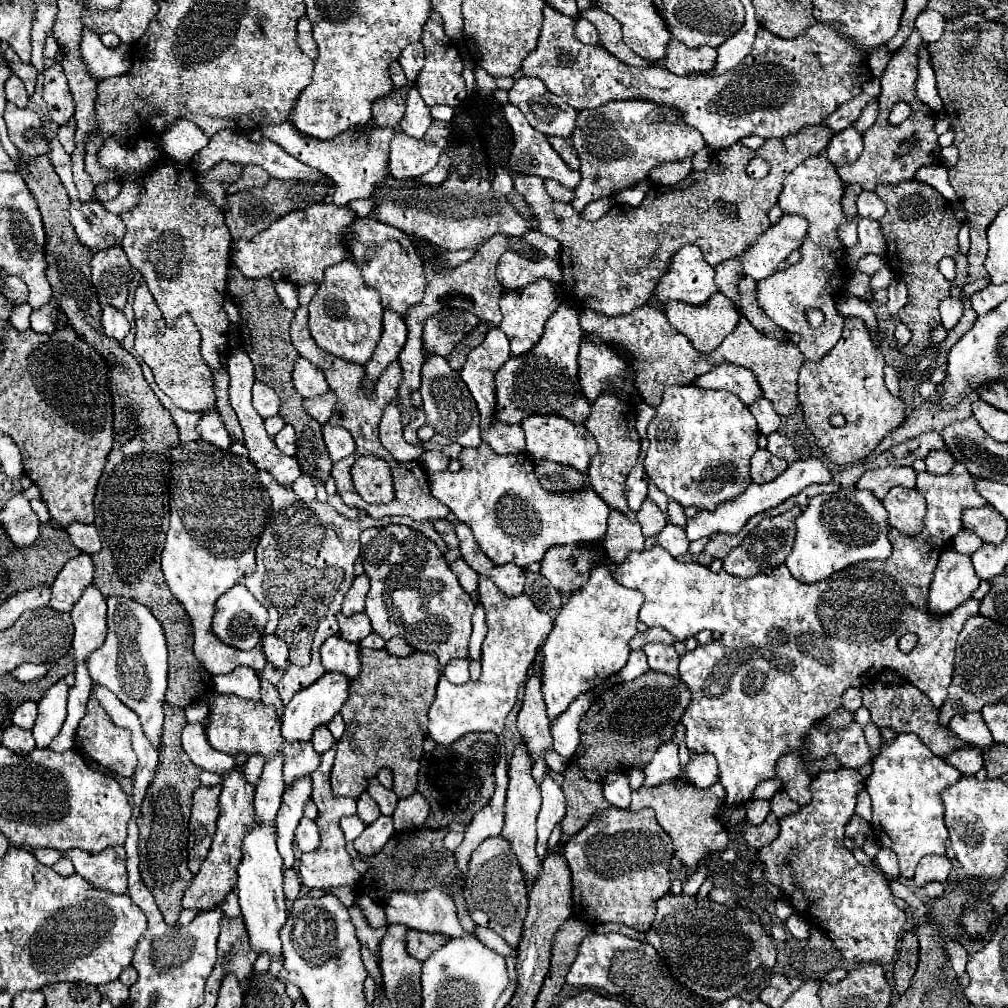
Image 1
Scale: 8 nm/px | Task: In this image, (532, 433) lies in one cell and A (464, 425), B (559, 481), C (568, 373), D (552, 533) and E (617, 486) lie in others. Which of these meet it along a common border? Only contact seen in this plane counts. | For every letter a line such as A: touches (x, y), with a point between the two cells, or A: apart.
A: apart
B: touches (561, 463)
C: touches (552, 414)
D: touches (528, 456)
E: touches (595, 442)

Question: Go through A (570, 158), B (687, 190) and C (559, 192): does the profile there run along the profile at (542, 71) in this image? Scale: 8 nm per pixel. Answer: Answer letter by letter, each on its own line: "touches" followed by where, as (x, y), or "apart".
A: apart
B: touches (793, 133)
C: apart

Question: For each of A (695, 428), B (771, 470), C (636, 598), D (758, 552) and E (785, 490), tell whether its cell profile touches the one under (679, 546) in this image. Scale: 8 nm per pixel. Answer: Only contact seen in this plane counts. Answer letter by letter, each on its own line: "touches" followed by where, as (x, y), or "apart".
A: apart
B: apart
C: apart
D: apart
E: touches (686, 535)

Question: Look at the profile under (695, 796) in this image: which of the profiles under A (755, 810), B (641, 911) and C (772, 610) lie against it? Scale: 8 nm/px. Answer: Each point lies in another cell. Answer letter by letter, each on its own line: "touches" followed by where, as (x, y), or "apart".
A: apart
B: touches (658, 824)
C: touches (724, 792)

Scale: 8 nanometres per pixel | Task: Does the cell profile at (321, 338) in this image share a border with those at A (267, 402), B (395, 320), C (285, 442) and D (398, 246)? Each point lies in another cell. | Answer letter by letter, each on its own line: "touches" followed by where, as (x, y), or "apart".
A: apart
B: touches (379, 339)
C: apart
D: touches (365, 283)

